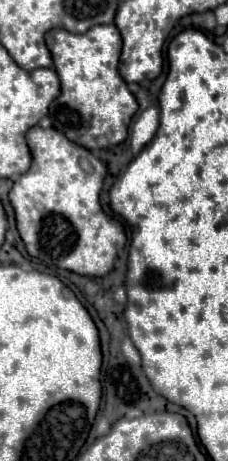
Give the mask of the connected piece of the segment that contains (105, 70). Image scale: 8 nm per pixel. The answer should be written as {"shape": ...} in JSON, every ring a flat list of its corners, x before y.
{"shape":[[112,23,94,25,84,35,66,29,50,29,44,39,62,85,62,93,50,105,48,117,52,119,52,127,90,151,122,143,128,137,128,125,138,111,138,103,118,73,122,49,118,29]]}

